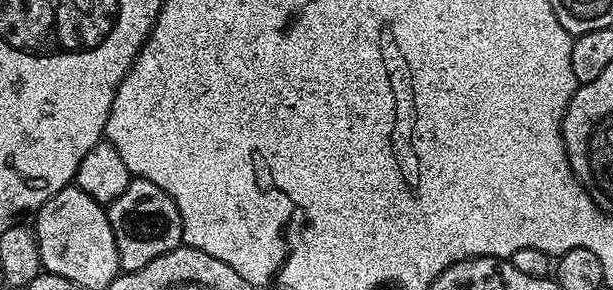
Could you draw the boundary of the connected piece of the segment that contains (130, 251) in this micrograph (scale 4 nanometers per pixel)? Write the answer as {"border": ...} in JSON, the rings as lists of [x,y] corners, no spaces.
{"border":[[[131,179],[128,190],[106,208],[106,217],[112,226],[112,238],[116,238],[118,266],[122,272],[140,270],[140,266],[148,266],[148,262],[156,262],[156,258],[183,247],[182,219],[176,202],[160,186],[147,180]]]}

